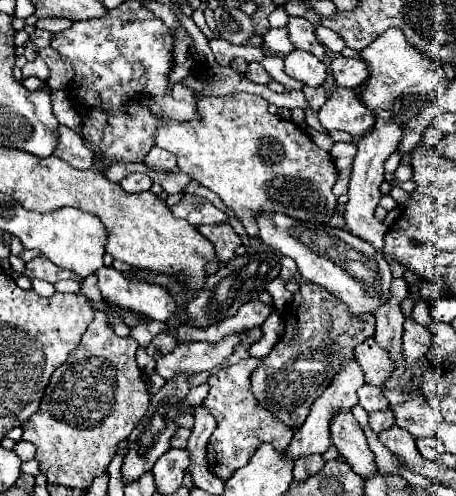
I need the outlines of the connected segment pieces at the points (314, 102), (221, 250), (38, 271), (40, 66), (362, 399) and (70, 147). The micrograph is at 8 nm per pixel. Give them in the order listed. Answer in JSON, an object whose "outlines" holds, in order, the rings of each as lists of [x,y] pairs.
{"outlines":[[[[319,86],[319,88],[303,88],[303,94],[305,94],[305,98],[307,98],[307,104],[309,104],[309,108],[311,110],[315,110],[315,112],[319,112],[319,108],[325,104],[325,100],[327,100],[327,94],[325,94],[325,90],[323,90],[323,86]]],[[[215,224],[215,226],[199,226],[203,236],[215,236],[215,252],[217,258],[227,262],[235,256],[235,248],[241,244],[241,238],[233,232],[229,224]]],[[[39,256],[39,258],[33,258],[31,262],[27,262],[23,274],[25,274],[27,278],[39,278],[39,280],[47,280],[47,282],[51,282],[51,284],[75,276],[75,272],[51,264],[51,260],[47,260],[45,256]]],[[[39,56],[35,58],[35,62],[25,64],[25,66],[21,68],[21,72],[23,72],[23,78],[37,76],[37,78],[39,78],[39,80],[43,80],[43,82],[47,82],[47,78],[49,78],[49,68],[45,66],[45,62],[43,62]]],[[[365,384],[363,388],[359,388],[357,394],[359,394],[359,404],[361,404],[367,412],[377,412],[377,410],[387,410],[387,408],[389,408],[387,398],[383,396],[381,388],[377,388],[377,386]]],[[[59,126],[59,144],[53,156],[69,162],[77,170],[87,170],[93,164],[93,152],[83,144],[83,138],[67,126]]]]}

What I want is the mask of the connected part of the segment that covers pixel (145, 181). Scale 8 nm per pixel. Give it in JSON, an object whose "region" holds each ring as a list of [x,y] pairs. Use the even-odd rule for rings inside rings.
{"region":[[[129,174],[123,182],[121,182],[121,188],[125,192],[145,192],[151,188],[151,178],[147,174]]]}

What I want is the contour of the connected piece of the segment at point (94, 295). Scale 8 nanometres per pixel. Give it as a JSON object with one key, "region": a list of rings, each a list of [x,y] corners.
{"region":[[[90,275],[87,278],[84,278],[81,284],[80,293],[86,295],[89,299],[93,301],[103,300],[97,286],[97,277],[95,275]]]}

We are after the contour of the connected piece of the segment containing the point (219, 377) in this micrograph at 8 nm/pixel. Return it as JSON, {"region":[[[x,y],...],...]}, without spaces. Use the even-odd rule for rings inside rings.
{"region":[[[247,358],[239,364],[219,370],[207,380],[209,394],[203,406],[209,414],[217,418],[217,428],[211,434],[209,444],[207,444],[207,464],[209,464],[209,470],[221,480],[227,480],[237,468],[245,466],[249,458],[255,454],[255,450],[259,448],[259,444],[267,442],[277,452],[283,452],[293,438],[293,430],[289,426],[279,424],[279,420],[271,416],[271,412],[261,408],[249,390],[251,388],[249,376],[259,366],[259,362],[261,360],[257,358]]]}

